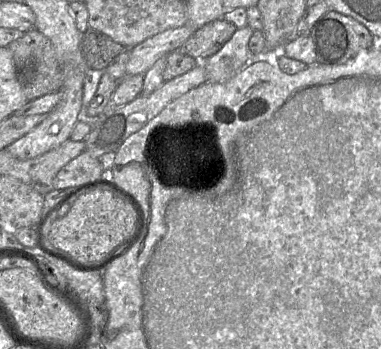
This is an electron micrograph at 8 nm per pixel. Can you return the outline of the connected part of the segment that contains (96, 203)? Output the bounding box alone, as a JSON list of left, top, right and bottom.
[42,186,137,266]

